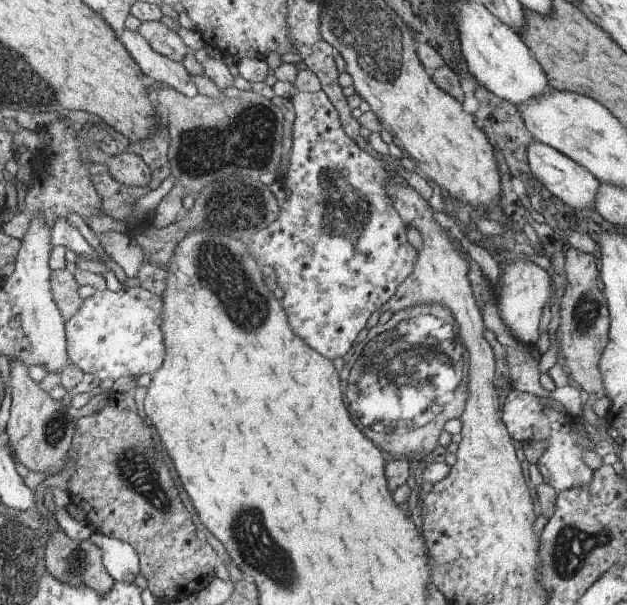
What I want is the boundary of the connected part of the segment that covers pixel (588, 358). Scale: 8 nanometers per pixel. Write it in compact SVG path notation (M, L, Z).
M570 248L566 253L565 271L567 288L561 301L561 322L558 328L561 355L569 371L569 380L575 381L583 391L603 397L604 384L598 367L608 343L610 318L604 292L597 285L597 263L593 254Z

